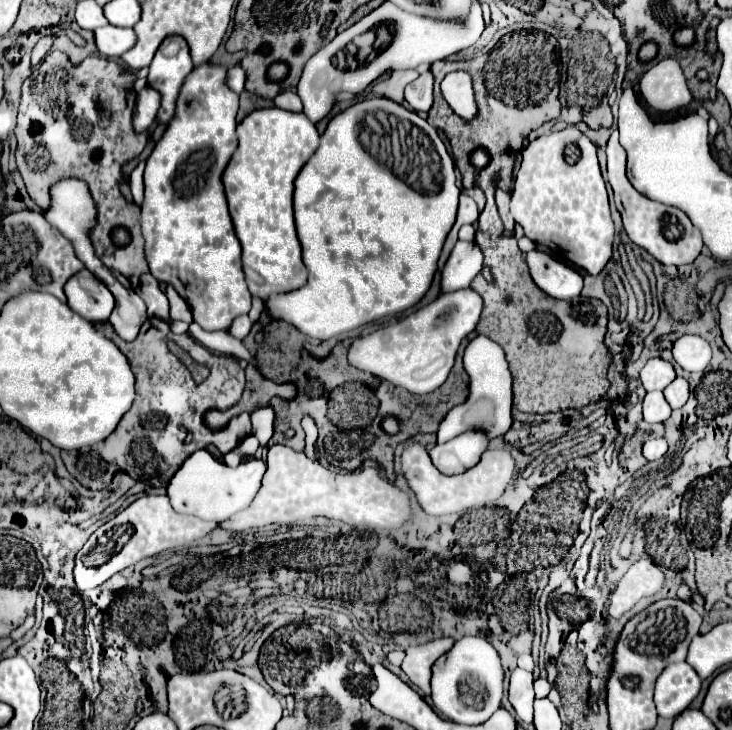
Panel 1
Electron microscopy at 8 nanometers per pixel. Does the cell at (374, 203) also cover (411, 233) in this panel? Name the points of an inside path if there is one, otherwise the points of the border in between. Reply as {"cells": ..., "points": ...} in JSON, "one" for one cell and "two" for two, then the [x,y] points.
{"cells":"one","points":[[382,201]]}

